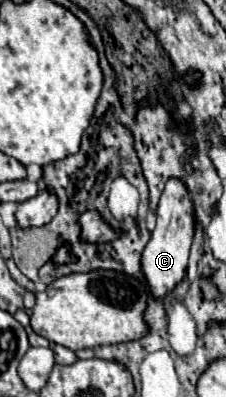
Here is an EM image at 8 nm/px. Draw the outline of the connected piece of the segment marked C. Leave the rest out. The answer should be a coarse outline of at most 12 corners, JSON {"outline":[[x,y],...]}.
{"outline":[[165,184],[141,258],[155,300],[185,278],[193,234],[189,192]]}

